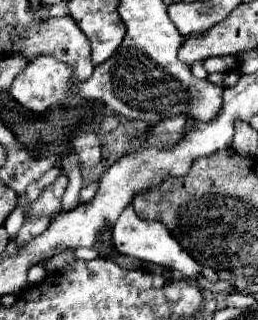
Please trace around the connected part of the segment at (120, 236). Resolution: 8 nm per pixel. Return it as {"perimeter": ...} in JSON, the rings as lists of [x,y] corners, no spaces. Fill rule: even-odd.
{"perimeter":[[[127,205],[123,209],[117,223],[113,225],[113,243],[115,243],[115,249],[123,255],[179,271],[185,279],[197,281],[197,277],[201,275],[201,265],[197,265],[197,261],[193,261],[193,257],[189,257],[189,253],[185,253],[185,249],[171,237],[167,227],[161,225],[159,221],[147,221],[147,219],[137,217],[137,213],[133,211],[131,205]]]}

